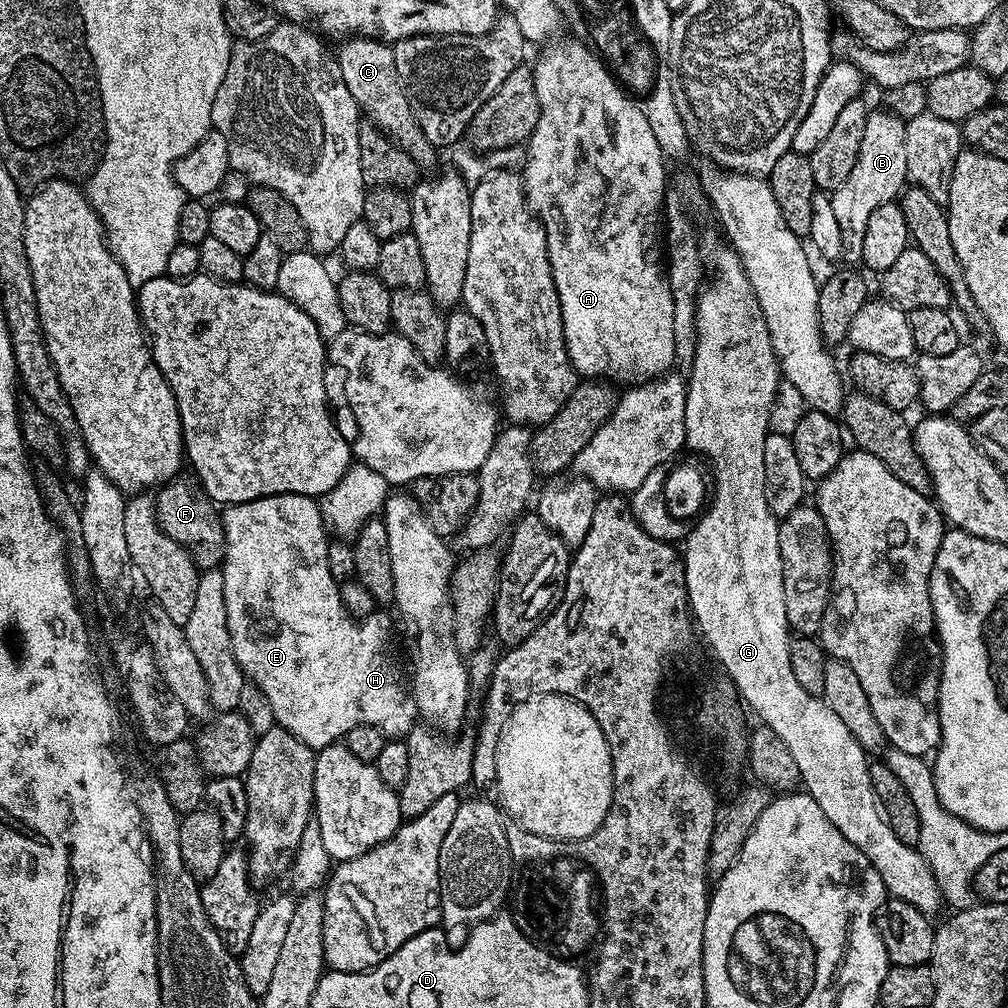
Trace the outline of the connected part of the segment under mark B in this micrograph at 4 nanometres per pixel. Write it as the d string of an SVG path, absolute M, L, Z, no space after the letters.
M874 110L869 111L857 161L854 162L849 177L831 193L835 221L838 222L841 234L840 251L843 258L848 259L845 261L860 260L862 241L866 238L866 222L870 220L870 214L878 205L889 203L893 198L899 197L900 187L908 180L904 125L905 121L899 120L891 113L882 110L878 113Z

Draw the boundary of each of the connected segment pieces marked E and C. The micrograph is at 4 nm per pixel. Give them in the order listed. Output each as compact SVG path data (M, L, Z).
M278 494L277 496L263 496L250 502L233 504L225 507L222 512L224 522L224 597L226 598L226 626L230 634L230 646L234 650L234 658L243 670L245 677L255 684L258 690L270 702L270 710L274 714L276 724L285 728L290 734L297 736L306 747L319 750L328 744L335 744L341 739L336 733L336 696L332 696L332 680L328 680L328 648L332 644L332 628L328 628L328 616L342 607L340 589L331 577L327 566L327 550L330 543L326 535L324 518L320 514L320 505L311 496L298 494Z
M352 38L338 51L342 80L360 107L361 113L375 124L384 135L398 145L410 158L414 158L417 168L427 170L438 156L438 149L429 142L426 134L418 126L414 118L414 110L410 110L410 102L404 93L400 75L394 62L392 44L382 40Z

